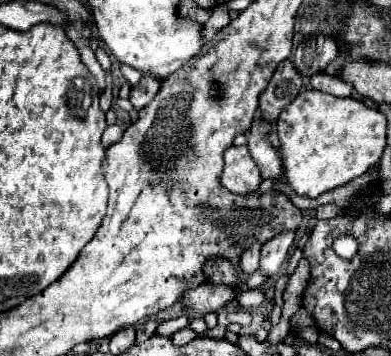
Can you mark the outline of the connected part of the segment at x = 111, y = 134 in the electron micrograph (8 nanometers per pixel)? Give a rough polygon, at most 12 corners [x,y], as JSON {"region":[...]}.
{"region":[[107,126],[103,132],[103,146],[117,142],[123,134],[123,128]]}

